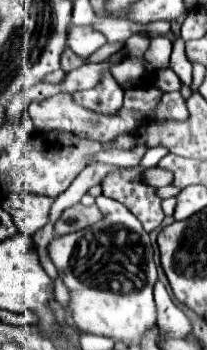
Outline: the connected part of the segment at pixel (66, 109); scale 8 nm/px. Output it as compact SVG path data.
M58 93L58 95L54 95L54 97L50 97L42 103L32 103L30 105L30 115L32 115L38 131L62 129L62 131L70 131L70 133L76 133L76 135L82 135L82 137L92 137L92 139L98 139L98 141L110 141L124 131L132 131L144 119L142 115L134 115L134 111L126 111L126 109L120 109L116 115L98 115L98 113L86 111L86 109L78 107L70 99L68 93Z

